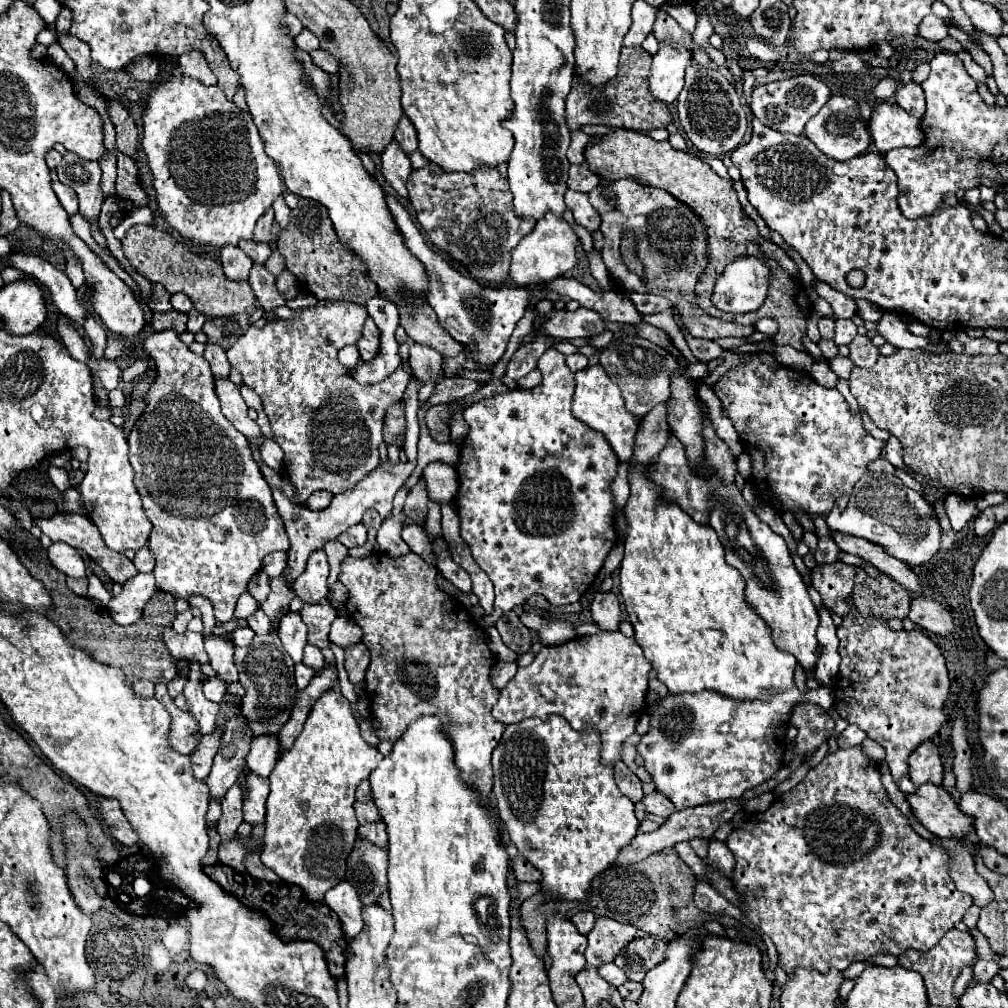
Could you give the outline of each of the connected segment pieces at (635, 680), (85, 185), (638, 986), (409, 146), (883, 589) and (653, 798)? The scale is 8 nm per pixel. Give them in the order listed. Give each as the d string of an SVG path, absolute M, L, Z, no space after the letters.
M598 631L596 635L576 637L564 645L542 647L534 661L528 667L518 667L518 673L500 691L498 703L492 707L492 717L510 725L528 717L548 719L550 715L562 715L576 731L596 727L602 741L602 763L614 767L622 761L622 745L632 733L636 733L638 717L646 709L650 669L650 661L644 657L636 639L624 637L620 631Z
M64 153L62 163L56 167L58 179L64 185L70 185L80 199L80 213L86 221L96 223L100 217L100 207L104 193L100 189L100 165L98 161L84 161L74 153Z
M626 981L624 985L618 987L620 995L624 999L632 999L632 1001L638 1001L638 997L642 995L642 983L634 983L634 981Z
M406 115L400 119L400 127L396 129L394 139L396 139L396 143L400 145L400 149L402 149L406 155L410 155L412 151L416 151L416 149L418 149L416 131L414 131L412 123L408 123L408 117L406 117Z
M862 567L856 575L854 601L856 609L864 617L880 617L884 621L904 621L910 611L910 593L904 591L904 587L896 585L892 579L886 579L886 575L872 579Z
M652 793L652 795L646 795L644 797L644 801L642 801L644 805L646 805L646 811L648 813L654 813L654 815L660 815L660 817L664 817L664 819L668 819L674 811L676 811L676 807L672 805L672 801L668 801L662 793Z

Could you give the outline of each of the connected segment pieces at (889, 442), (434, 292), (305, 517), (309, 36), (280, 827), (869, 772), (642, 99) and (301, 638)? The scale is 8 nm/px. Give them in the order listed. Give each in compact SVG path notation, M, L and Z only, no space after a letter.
M890 436L886 440L886 445L882 451L882 456L892 463L895 467L909 473L910 469L905 465L903 461L902 446L899 440Z
M388 197L388 205L392 207L392 215L398 219L400 233L406 237L408 249L424 263L430 279L430 287L426 291L426 301L432 305L436 311L440 325L462 345L470 347L474 351L474 359L490 367L500 361L500 357L506 351L508 339L516 327L516 323L522 319L524 311L528 309L532 301L532 289L528 287L500 287L500 289L490 289L478 285L474 279L460 275L456 269L452 269L436 251L432 251L426 243L416 225L412 223L408 211L394 199Z
M390 459L380 463L374 471L370 471L360 483L354 485L354 489L334 495L332 503L328 509L324 511L310 511L306 505L294 505L292 501L288 501L278 489L272 489L272 497L276 507L280 507L280 515L284 515L284 525L286 525L286 533L290 537L290 551L292 555L288 555L288 567L292 567L292 575L302 575L308 555L316 549L322 549L326 539L336 539L342 531L346 531L348 527L356 525L362 521L362 515L366 509L376 509L382 519L386 519L392 511L392 499L394 493L404 485L404 481L412 475L412 471L408 471L406 463L392 463Z
M304 29L296 39L296 47L298 49L302 49L302 51L314 51L314 49L318 49L318 39L316 39L316 35L310 31L310 29Z
M326 691L316 699L300 737L294 741L294 747L286 751L276 767L270 773L270 797L266 803L266 833L264 849L260 859L270 867L280 879L296 883L304 889L306 897L320 901L328 889L344 879L346 859L352 853L352 847L358 837L358 821L354 813L354 791L356 785L368 779L372 767L376 767L384 755L368 745L360 735L356 717L352 715L350 701L340 691Z
M862 745L850 747L850 749L836 749L834 753L828 753L820 765L810 769L806 777L792 787L788 793L780 795L768 811L764 813L754 813L748 817L748 821L736 829L732 829L728 837L728 847L734 853L736 865L732 869L732 883L738 887L738 897L740 905L746 905L746 919L760 927L766 937L770 937L776 945L780 963L788 975L792 975L798 967L804 969L814 969L820 973L828 973L832 967L838 971L848 969L852 963L858 961L868 961L874 955L888 953L888 955L904 955L908 949L918 949L918 951L928 951L932 945L936 945L946 931L950 931L962 917L964 913L972 907L972 897L958 891L956 885L950 879L950 867L948 867L948 855L942 847L936 847L922 839L908 823L908 819L900 813L900 809L890 801L884 785L882 785L882 773L880 773L880 763L870 759L864 751Z
M622 47L618 75L608 83L596 87L582 81L582 77L574 77L572 91L566 97L566 123L570 131L588 123L624 127L634 131L654 131L654 129L666 129L668 125L672 125L670 107L660 99L656 99L648 87L650 65L652 65L652 55L642 47Z
M288 613L284 617L284 623L280 623L278 637L286 649L286 653L292 657L294 663L302 663L302 649L306 645L306 625L302 623L298 613Z

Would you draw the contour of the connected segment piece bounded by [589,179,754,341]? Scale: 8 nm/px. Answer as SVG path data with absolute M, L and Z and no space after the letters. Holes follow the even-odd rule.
M618 179L612 181L610 193L614 195L612 203L606 199L606 191L602 187L596 187L589 193L589 200L596 207L600 215L600 231L604 235L604 247L601 255L608 267L608 275L612 281L612 287L616 291L622 291L626 295L632 293L654 293L670 299L682 319L684 327L692 337L702 339L722 339L722 337L748 337L754 333L752 327L744 327L740 323L728 323L716 317L710 317L706 311L702 311L696 303L696 283L704 269L708 267L708 235L704 227L704 219L696 215L688 205L682 201L676 201L670 193L664 189L654 189L648 185L642 185L634 179ZM632 233L636 241L636 255L644 265L644 277L638 275L626 275L626 265L620 253L620 243L624 235Z

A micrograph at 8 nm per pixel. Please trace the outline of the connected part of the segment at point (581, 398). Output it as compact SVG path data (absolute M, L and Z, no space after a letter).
M600 365L586 367L576 373L576 391L572 401L572 415L586 423L588 427L600 431L608 443L612 445L614 453L620 461L630 463L632 461L632 447L634 447L634 435L636 435L636 417L624 407L624 399L620 395L620 389L608 379L606 371Z

